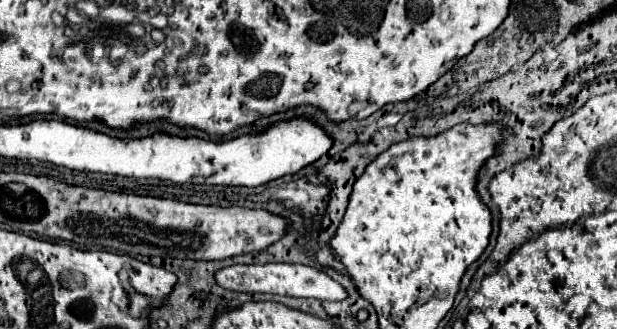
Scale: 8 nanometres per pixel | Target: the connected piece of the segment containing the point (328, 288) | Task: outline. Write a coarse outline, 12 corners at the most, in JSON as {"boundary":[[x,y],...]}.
{"boundary":[[294,263],[232,265],[220,287],[341,301],[325,272]]}

